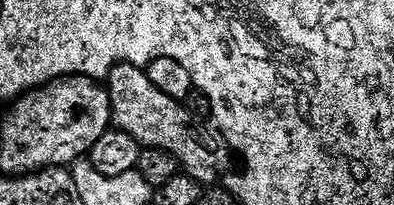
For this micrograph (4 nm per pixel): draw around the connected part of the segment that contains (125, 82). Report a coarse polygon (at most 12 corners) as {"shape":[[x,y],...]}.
{"shape":[[147,70],[106,78],[112,125],[161,149],[200,187],[224,173],[225,150],[162,95]]}

